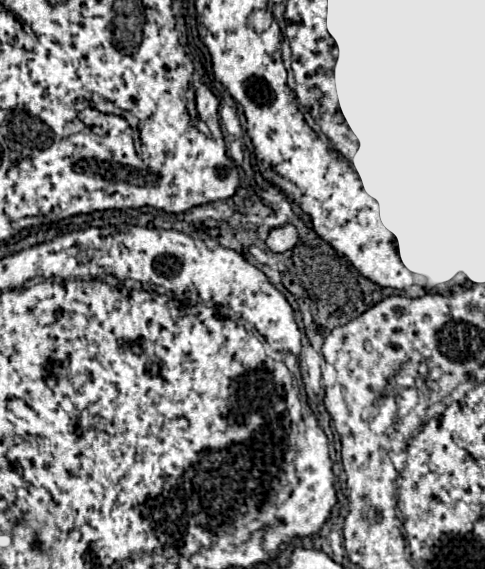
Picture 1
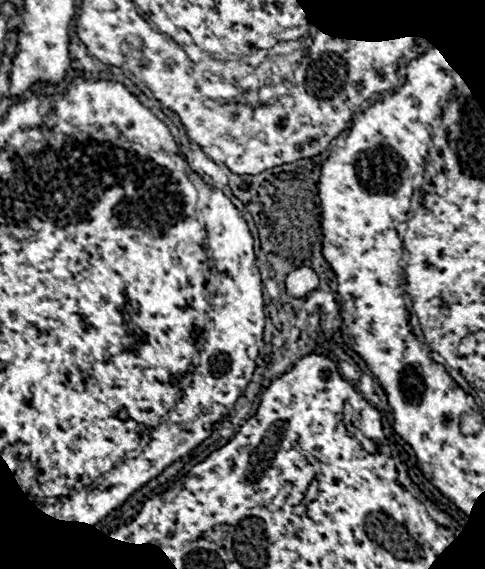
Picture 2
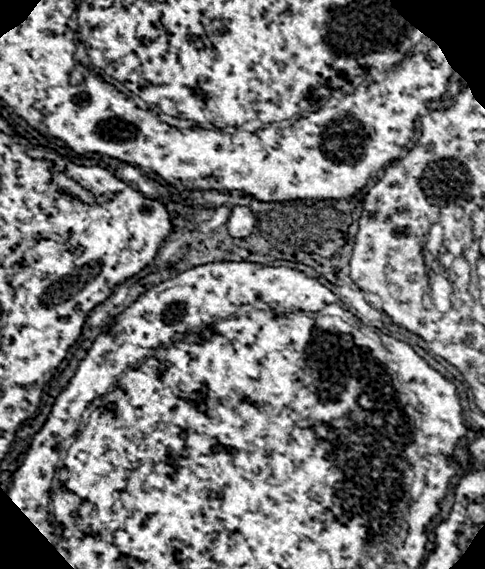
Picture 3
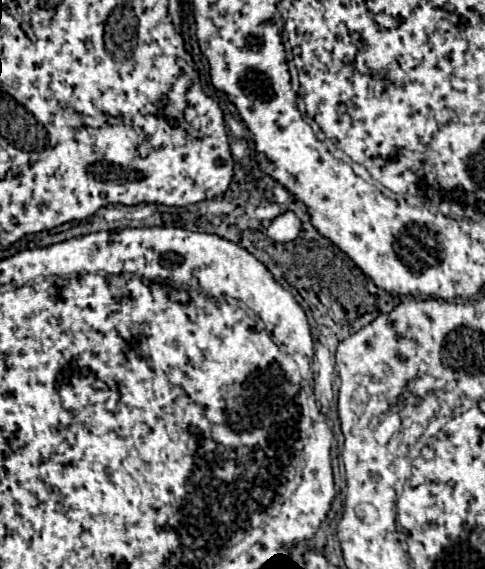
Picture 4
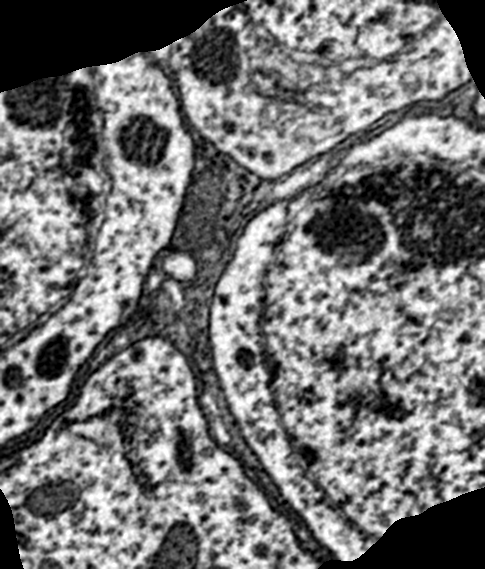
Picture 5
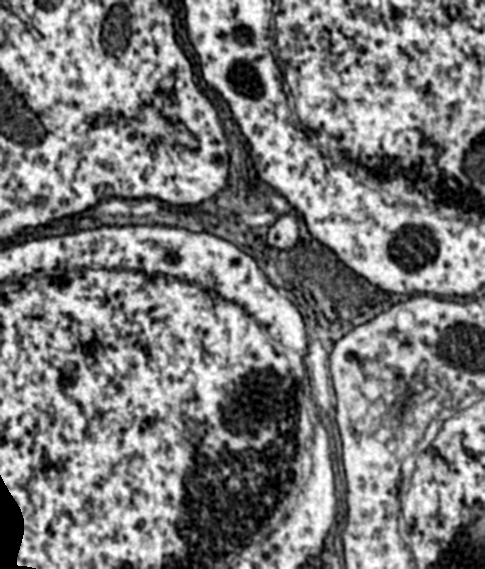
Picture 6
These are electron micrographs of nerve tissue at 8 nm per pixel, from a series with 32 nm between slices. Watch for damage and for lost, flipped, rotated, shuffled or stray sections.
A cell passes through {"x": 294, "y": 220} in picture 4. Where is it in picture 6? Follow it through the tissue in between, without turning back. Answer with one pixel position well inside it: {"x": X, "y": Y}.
{"x": 285, "y": 234}

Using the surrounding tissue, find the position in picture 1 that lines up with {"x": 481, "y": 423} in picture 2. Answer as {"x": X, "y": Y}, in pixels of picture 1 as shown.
{"x": 265, "y": 10}

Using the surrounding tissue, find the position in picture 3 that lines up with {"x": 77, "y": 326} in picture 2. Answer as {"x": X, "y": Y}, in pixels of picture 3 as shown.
{"x": 219, "y": 457}

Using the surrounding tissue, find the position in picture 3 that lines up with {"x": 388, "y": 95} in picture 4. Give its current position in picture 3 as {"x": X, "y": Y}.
{"x": 221, "y": 48}

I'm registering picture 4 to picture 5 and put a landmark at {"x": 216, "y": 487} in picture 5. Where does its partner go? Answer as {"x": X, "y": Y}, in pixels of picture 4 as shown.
{"x": 67, "y": 189}

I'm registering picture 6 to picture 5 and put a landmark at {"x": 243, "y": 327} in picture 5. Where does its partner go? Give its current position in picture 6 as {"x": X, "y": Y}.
{"x": 203, "y": 269}

